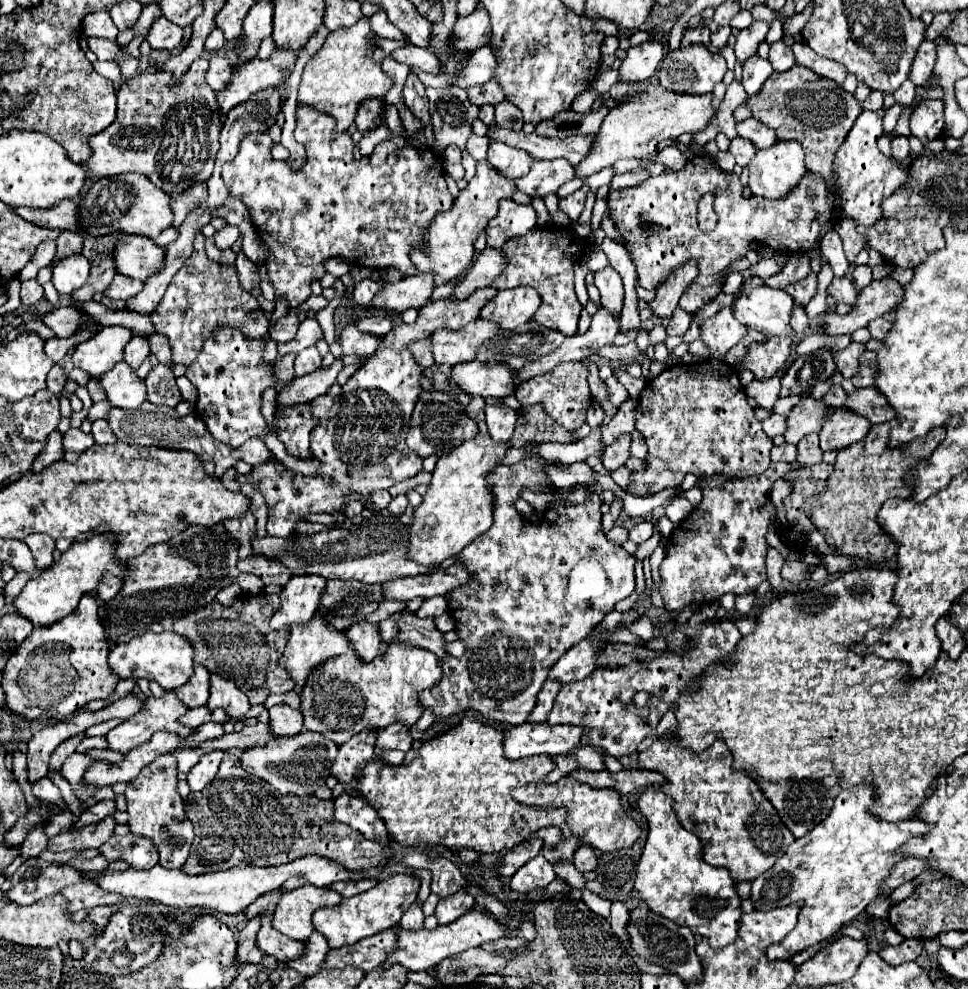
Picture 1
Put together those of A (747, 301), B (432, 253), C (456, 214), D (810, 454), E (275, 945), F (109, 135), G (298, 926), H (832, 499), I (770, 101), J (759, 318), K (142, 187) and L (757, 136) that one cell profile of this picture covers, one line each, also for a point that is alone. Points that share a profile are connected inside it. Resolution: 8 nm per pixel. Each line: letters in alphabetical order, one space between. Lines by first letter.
A J
B C
D
E
F
G
H
I
K
L

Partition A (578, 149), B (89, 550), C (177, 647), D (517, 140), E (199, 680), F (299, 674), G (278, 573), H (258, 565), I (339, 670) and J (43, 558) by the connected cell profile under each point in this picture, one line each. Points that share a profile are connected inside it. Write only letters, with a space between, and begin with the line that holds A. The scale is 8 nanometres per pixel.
A D
B
C
E
F
G H
I
J

